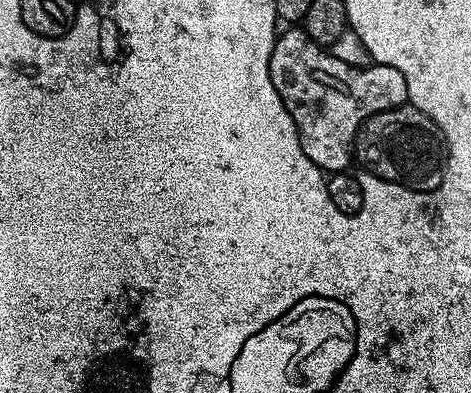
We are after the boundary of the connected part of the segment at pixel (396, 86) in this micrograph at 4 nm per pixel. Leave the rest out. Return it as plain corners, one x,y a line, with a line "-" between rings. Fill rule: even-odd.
291,26
287,33
276,35
273,54
267,57
267,75
275,87
275,95
281,98
283,111
289,113
297,126
299,151
305,153
324,173
347,172
351,164
351,147
355,135
363,123
370,121
378,112
401,108
408,103
405,74
393,66
372,63
370,68
354,68
341,62
324,45
313,42
302,27

